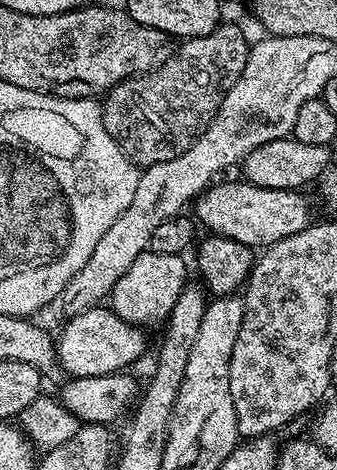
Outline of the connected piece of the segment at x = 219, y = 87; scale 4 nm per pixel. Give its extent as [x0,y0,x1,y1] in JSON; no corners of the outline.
[100,23,248,166]

